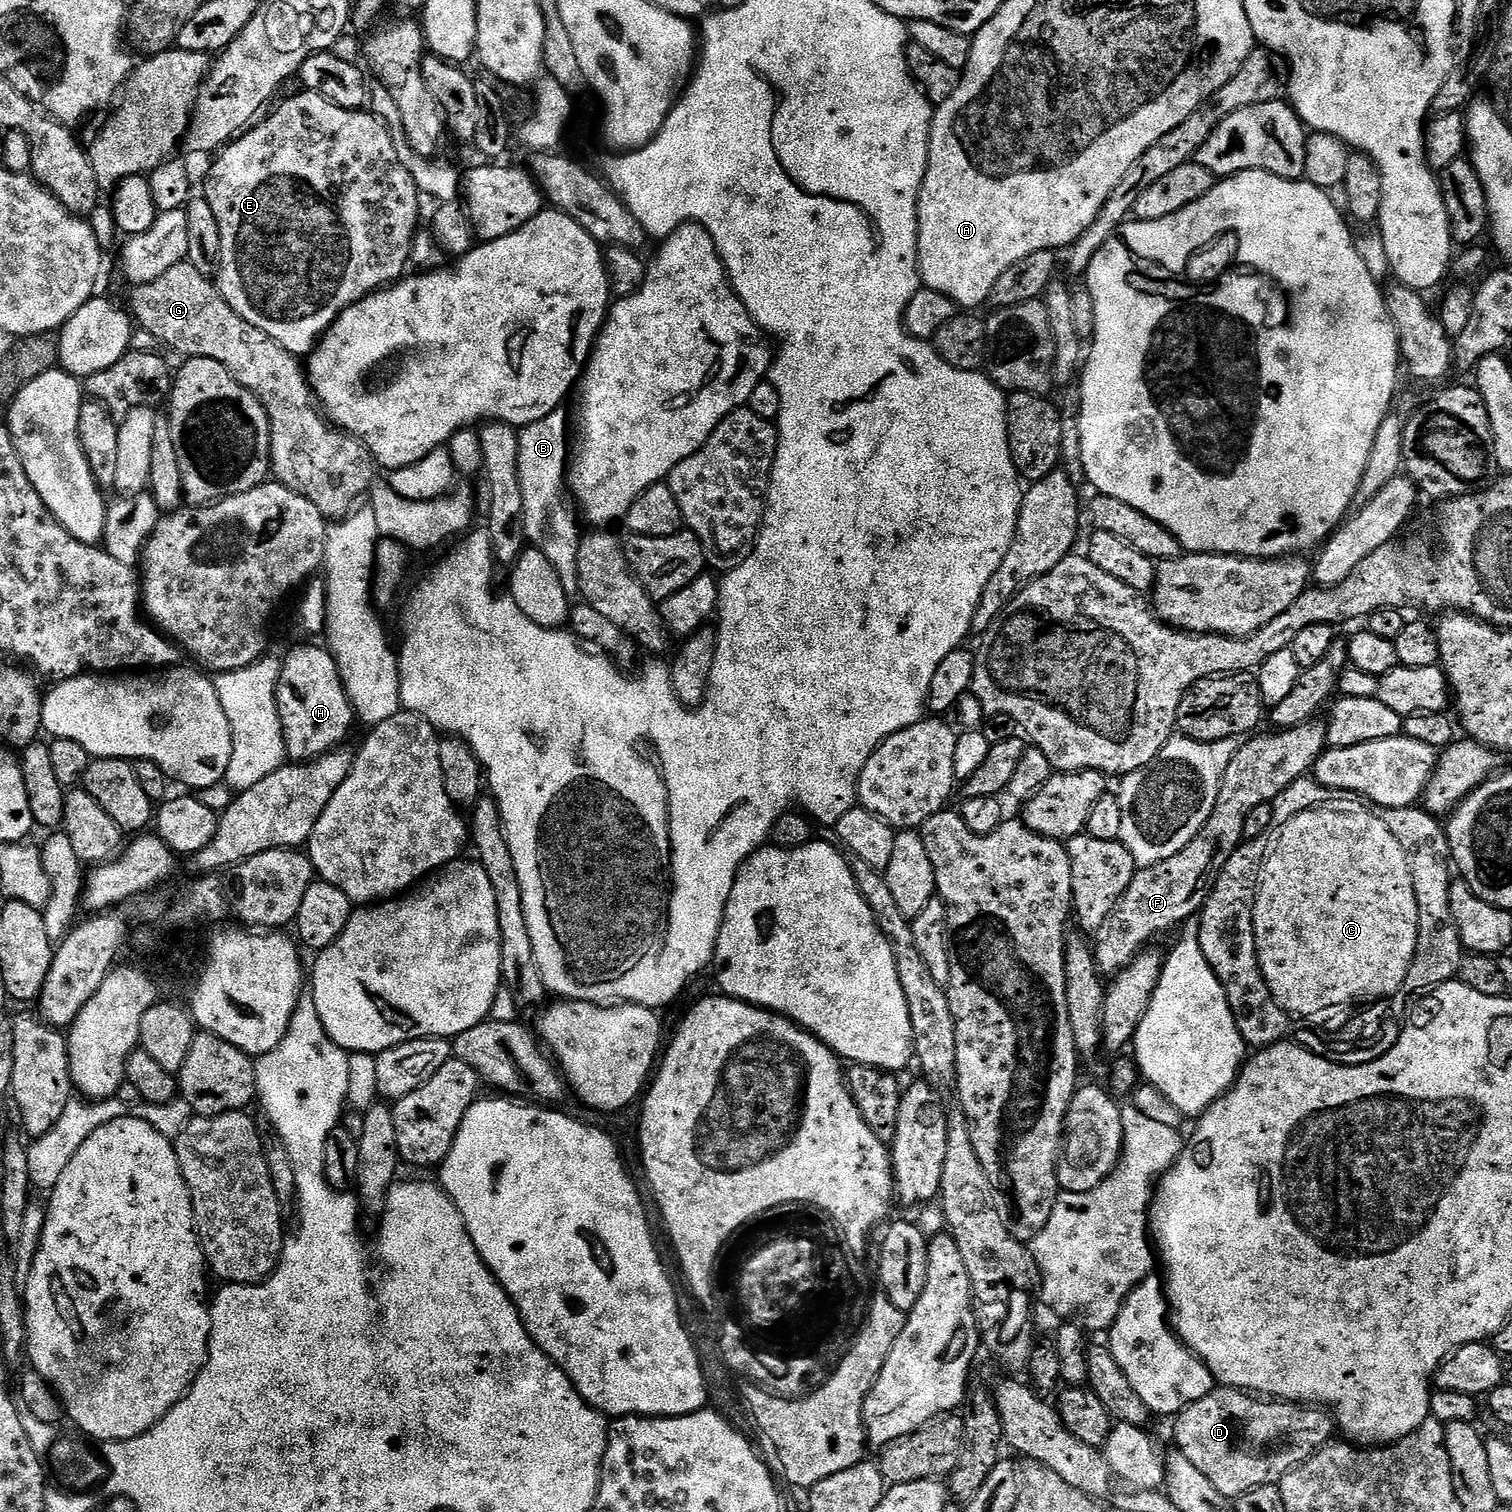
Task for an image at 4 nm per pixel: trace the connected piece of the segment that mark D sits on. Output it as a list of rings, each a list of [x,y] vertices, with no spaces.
[[[1213,1387],[1206,1398],[1198,1398],[1175,1417],[1175,1447],[1191,1464],[1216,1487],[1222,1495],[1235,1498],[1254,1490],[1258,1486],[1279,1484],[1291,1468],[1306,1462],[1317,1450],[1323,1448],[1334,1436],[1334,1420],[1327,1411],[1316,1406],[1305,1406],[1299,1402],[1273,1402],[1268,1398],[1257,1398],[1238,1388]]]

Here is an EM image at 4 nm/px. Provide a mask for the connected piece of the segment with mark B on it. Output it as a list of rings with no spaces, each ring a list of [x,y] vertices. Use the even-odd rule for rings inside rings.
[[[563,407],[555,408],[545,418],[530,423],[519,431],[518,478],[525,507],[526,536],[531,545],[539,547],[562,581],[562,588],[569,598],[580,593],[578,582],[578,550],[582,531],[578,526],[575,507],[564,502],[562,496],[567,487],[567,465],[570,460],[568,448],[568,416]]]

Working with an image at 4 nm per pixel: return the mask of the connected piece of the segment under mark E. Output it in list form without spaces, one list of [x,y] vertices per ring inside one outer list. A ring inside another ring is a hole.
[[[300,90],[297,96],[290,97],[277,112],[271,112],[269,111],[259,123],[249,127],[247,131],[231,141],[215,157],[217,160],[213,162],[212,169],[208,172],[206,198],[210,202],[210,210],[214,210],[214,218],[218,218],[218,230],[222,234],[218,287],[222,298],[226,298],[228,305],[239,316],[246,318],[250,326],[258,326],[258,330],[270,334],[274,342],[290,350],[297,358],[307,358],[316,351],[316,345],[320,343],[324,333],[351,304],[357,304],[359,300],[365,300],[373,292],[387,288],[389,284],[395,284],[409,271],[407,268],[410,268],[412,259],[412,244],[421,227],[422,195],[410,171],[406,170],[406,166],[398,158],[390,130],[384,121],[373,115],[371,111],[344,109],[332,100],[328,100],[320,92]]]

